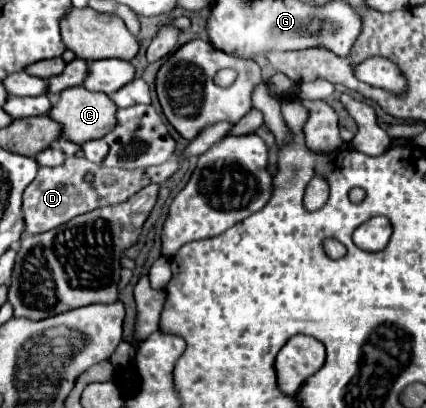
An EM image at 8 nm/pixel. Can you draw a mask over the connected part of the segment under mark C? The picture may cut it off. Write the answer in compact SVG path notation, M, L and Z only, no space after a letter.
M80 85L80 87L64 89L60 95L62 95L62 103L60 103L58 121L64 125L62 137L82 145L86 141L100 139L114 129L118 107L106 93L94 93L94 91L88 91L84 85Z

